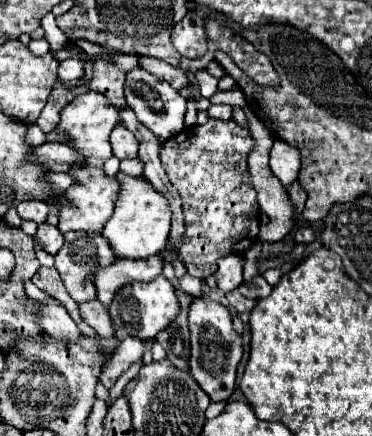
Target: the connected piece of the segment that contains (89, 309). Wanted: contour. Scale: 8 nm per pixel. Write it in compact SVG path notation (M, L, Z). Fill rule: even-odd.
M92 299L92 301L86 301L86 303L80 303L78 305L80 309L80 317L100 335L100 337L110 337L114 335L114 327L112 327L112 319L108 315L108 309L98 303L98 299Z

